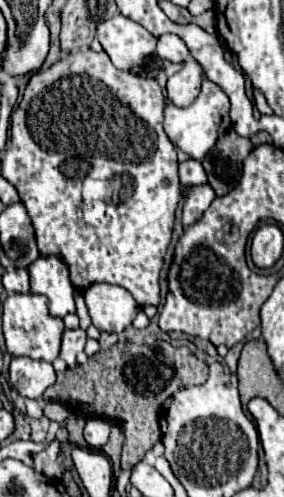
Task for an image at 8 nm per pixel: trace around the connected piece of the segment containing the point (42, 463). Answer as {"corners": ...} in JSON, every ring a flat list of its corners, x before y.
{"corners":[[55,439,46,450,42,450,40,454,34,456,34,470,36,472,42,472,50,478,62,478,62,470,60,470,60,464,58,464,58,454,60,451,60,444]]}

